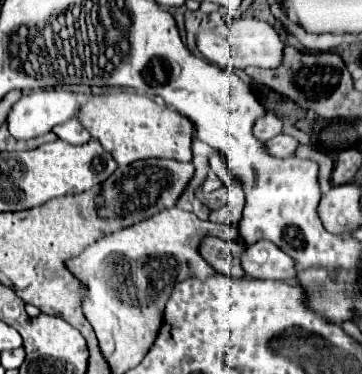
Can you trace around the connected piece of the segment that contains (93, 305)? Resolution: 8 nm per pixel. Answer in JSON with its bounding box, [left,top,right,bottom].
[69,207,243,357]

